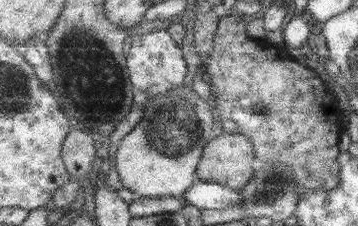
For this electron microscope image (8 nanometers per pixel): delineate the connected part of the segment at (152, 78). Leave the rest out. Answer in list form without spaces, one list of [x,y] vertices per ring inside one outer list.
[[[166,29],[146,34],[133,34],[126,59],[132,84],[144,91],[149,100],[144,105],[145,114],[140,123],[114,149],[115,181],[118,186],[126,187],[144,197],[184,197],[190,187],[201,180],[197,174],[197,167],[201,162],[206,144],[218,136],[214,132],[214,121],[217,119],[214,119],[212,115],[217,112],[214,111],[215,108],[211,103],[204,102],[204,99],[194,92],[192,86],[184,86],[186,75],[188,75],[188,65],[182,55],[182,46],[176,44]]]

